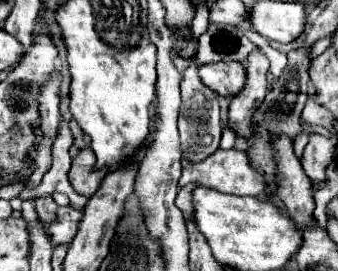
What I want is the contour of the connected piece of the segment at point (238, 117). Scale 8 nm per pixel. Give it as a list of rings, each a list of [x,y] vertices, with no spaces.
[[[260,51],[250,53],[246,73],[248,73],[246,87],[232,99],[232,103],[228,107],[228,125],[244,141],[248,141],[254,135],[252,115],[260,107],[260,103],[264,101],[264,95],[266,95],[266,87],[268,87],[266,55]]]

